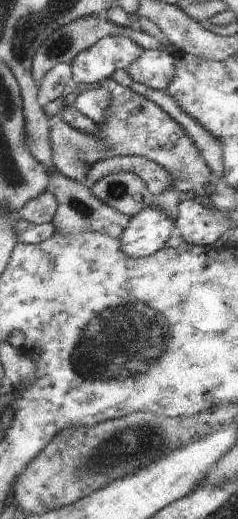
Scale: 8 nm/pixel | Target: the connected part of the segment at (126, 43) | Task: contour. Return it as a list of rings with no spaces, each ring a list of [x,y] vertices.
[[[105,36],[89,49],[79,52],[70,64],[75,83],[95,85],[111,78],[117,69],[125,69],[144,49],[125,36]]]

